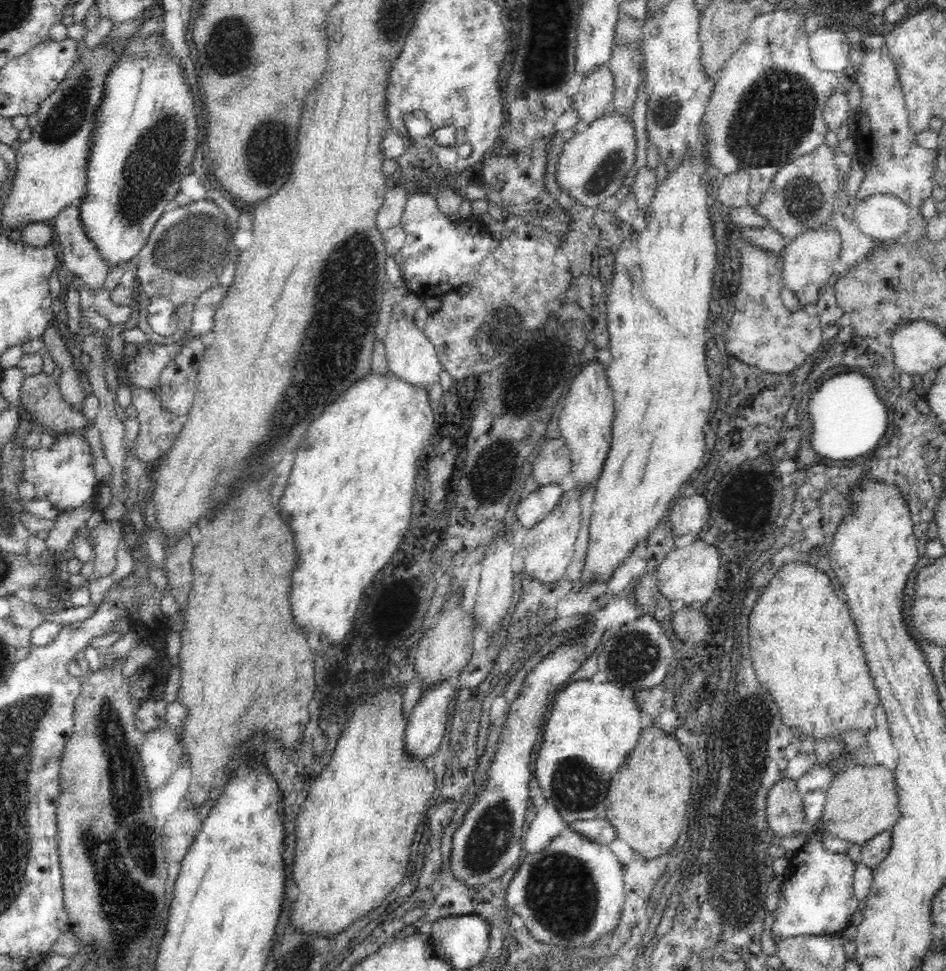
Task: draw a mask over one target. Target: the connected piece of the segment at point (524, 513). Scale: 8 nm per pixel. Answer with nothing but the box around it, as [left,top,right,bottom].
[515,484,563,529]

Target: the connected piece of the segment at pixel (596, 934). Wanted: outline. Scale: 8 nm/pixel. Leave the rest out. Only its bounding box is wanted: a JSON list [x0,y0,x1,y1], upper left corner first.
[506,826,625,948]

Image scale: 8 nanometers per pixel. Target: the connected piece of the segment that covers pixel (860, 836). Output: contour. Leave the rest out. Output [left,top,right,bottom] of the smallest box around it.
[821,764,900,847]

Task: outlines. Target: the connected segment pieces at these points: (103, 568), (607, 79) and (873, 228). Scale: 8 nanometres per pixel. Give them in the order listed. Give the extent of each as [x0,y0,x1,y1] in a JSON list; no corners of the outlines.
[[87,521,121,578],[573,64,614,124],[852,194,914,243]]

